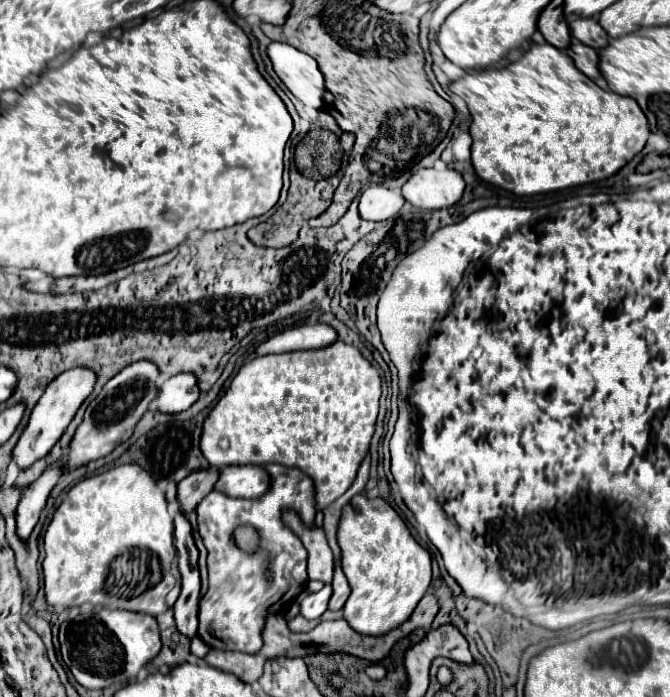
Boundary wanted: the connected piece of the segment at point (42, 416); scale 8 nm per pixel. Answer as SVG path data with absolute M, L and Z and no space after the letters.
M72 368L72 370L56 376L46 386L42 398L38 400L38 404L34 406L34 410L30 414L30 422L28 422L26 430L22 432L22 436L14 448L14 460L20 468L28 468L38 458L44 458L50 452L50 448L60 440L60 436L68 428L68 424L72 422L72 418L78 412L78 408L82 406L82 402L92 394L94 384L96 384L96 376L94 376L94 372L90 372L90 368Z

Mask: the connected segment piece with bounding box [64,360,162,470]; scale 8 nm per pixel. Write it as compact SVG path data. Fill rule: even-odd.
M138 360L134 364L128 364L112 380L108 380L106 386L102 388L102 392L88 404L84 422L78 426L74 440L70 442L70 454L64 456L66 470L72 470L82 464L88 464L90 460L108 456L116 446L120 446L122 442L126 442L130 438L136 422L148 410L150 402L156 400L160 376L162 374L154 362Z

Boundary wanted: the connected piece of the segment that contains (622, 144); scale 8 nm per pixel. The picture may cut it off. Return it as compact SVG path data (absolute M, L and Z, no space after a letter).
M534 44L518 62L512 62L506 68L488 70L488 72L476 72L476 74L466 74L464 78L452 82L452 92L458 94L468 104L468 110L472 114L470 136L472 136L472 166L476 170L476 174L484 182L490 182L490 184L494 184L498 188L504 188L504 190L508 190L512 194L518 194L518 196L546 194L546 192L564 190L564 188L572 188L572 186L590 184L590 182L598 182L598 180L610 178L622 166L626 166L646 146L646 142L650 138L648 120L646 120L644 112L640 110L638 102L634 102L630 96L620 96L620 94L606 92L606 90L598 88L588 76L582 76L582 72L578 72L578 68L574 68L574 62L570 60L570 56L566 56L564 50L554 48L552 44Z

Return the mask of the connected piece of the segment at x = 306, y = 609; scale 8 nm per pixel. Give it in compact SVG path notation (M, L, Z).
M324 586L320 592L310 592L304 590L298 596L298 604L300 604L300 612L304 618L320 618L326 610L328 610L328 600L332 596L332 586Z

